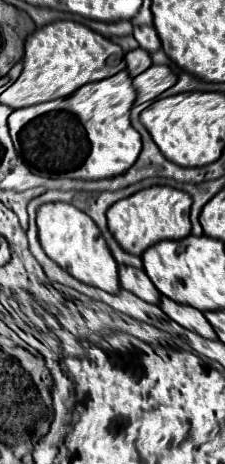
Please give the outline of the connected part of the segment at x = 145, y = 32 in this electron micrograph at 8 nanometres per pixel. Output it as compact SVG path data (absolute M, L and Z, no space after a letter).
M135 26L133 36L139 42L139 46L147 52L157 52L161 48L161 40L153 26Z

